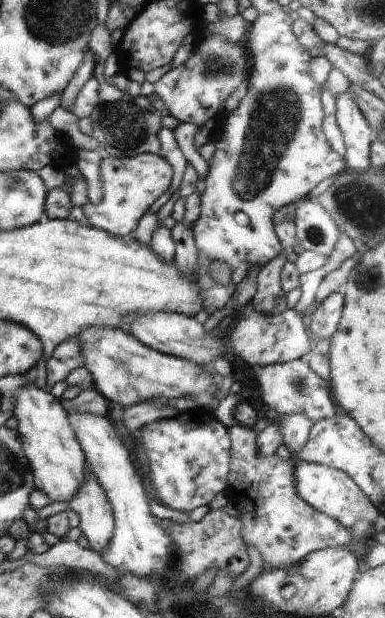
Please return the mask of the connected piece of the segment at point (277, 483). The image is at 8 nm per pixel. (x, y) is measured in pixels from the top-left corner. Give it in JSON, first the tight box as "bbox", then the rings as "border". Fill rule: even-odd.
{"bbox":[227,424,353,569],"border":[[[237,424],[227,427],[231,438],[229,478],[230,500],[241,510],[241,538],[246,545],[255,546],[266,569],[291,568],[310,552],[326,548],[349,548],[353,536],[323,512],[303,500],[296,489],[296,461],[287,462],[277,454],[261,456],[257,450],[257,431]]]}

